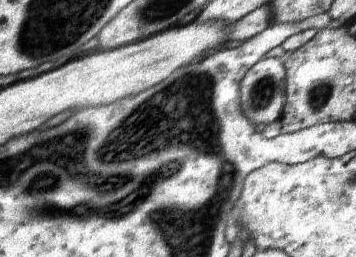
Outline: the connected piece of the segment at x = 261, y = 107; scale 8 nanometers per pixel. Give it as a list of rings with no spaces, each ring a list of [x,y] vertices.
[[[285,59],[258,61],[240,81],[240,109],[255,124],[271,124],[281,119],[285,106]]]

